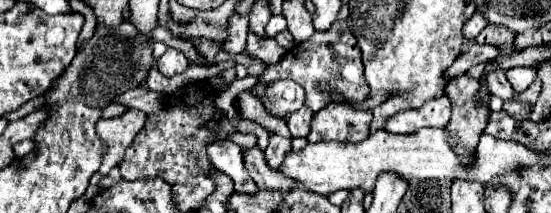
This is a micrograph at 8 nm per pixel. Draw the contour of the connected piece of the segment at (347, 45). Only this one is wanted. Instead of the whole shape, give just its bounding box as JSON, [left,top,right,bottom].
[212,21,370,111]

